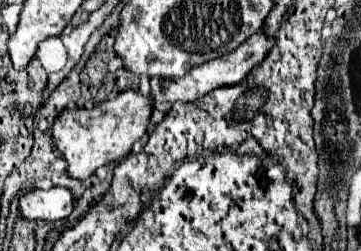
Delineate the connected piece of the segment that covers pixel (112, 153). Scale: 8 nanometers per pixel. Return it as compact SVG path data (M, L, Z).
M135 89L121 91L115 99L103 101L93 109L65 109L53 123L53 143L67 161L67 173L73 179L87 179L101 165L127 157L133 143L147 133L151 125L151 111L151 97Z

